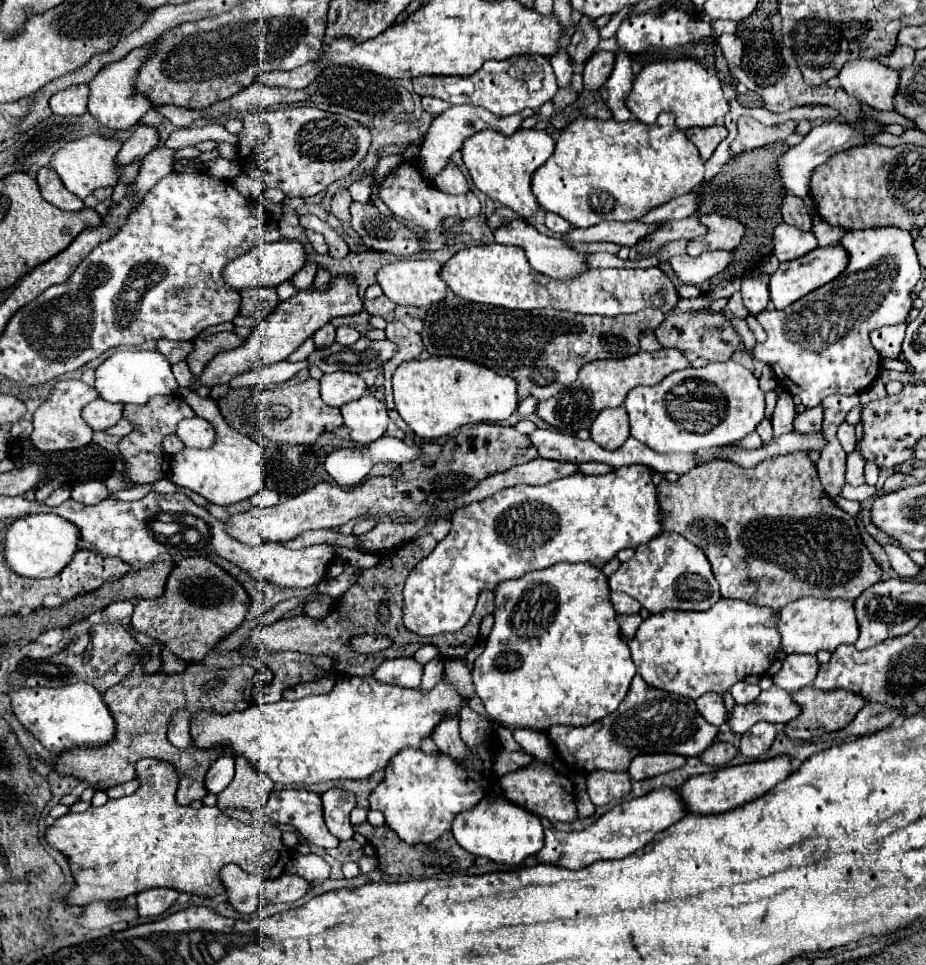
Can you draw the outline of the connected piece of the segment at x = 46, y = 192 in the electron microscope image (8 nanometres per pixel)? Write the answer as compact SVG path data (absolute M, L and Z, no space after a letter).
M47 166L37 172L37 182L39 182L39 190L41 190L43 198L47 202L59 206L61 210L77 212L83 208L83 200L79 200L75 194L71 194L63 186L63 182L57 178L57 174L53 170L49 170Z

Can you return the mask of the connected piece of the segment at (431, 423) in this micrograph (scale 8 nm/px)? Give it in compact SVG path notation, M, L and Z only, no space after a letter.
M427 358L427 360L411 360L403 362L393 376L393 396L399 416L409 424L409 428L421 438L441 438L449 432L477 422L503 422L517 410L517 382L511 378L501 378L483 366L471 364L461 358Z

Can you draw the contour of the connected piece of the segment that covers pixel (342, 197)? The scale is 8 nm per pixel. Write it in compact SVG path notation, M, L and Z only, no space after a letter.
M347 188L339 190L339 192L333 196L333 202L331 202L331 214L337 216L337 218L343 220L343 222L349 222L349 220L351 220L351 214L349 214L351 202L353 202L353 200L351 200Z

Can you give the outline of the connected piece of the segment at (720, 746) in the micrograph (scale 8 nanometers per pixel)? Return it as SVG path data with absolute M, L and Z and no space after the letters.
M715 740L703 754L701 754L701 760L709 766L715 766L715 768L723 768L729 760L733 760L737 754L737 748L731 744L731 742L721 742L721 740Z

